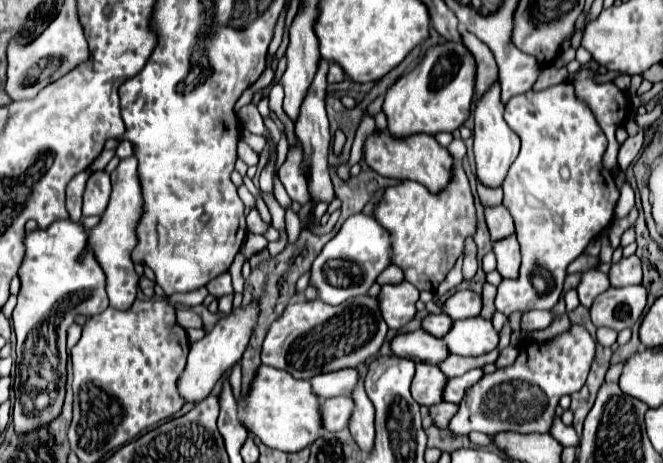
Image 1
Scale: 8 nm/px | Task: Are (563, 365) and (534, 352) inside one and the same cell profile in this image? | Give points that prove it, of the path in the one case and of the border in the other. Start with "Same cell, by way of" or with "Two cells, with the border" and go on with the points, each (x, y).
Same cell, by way of (564, 362), (554, 356), (544, 356)

